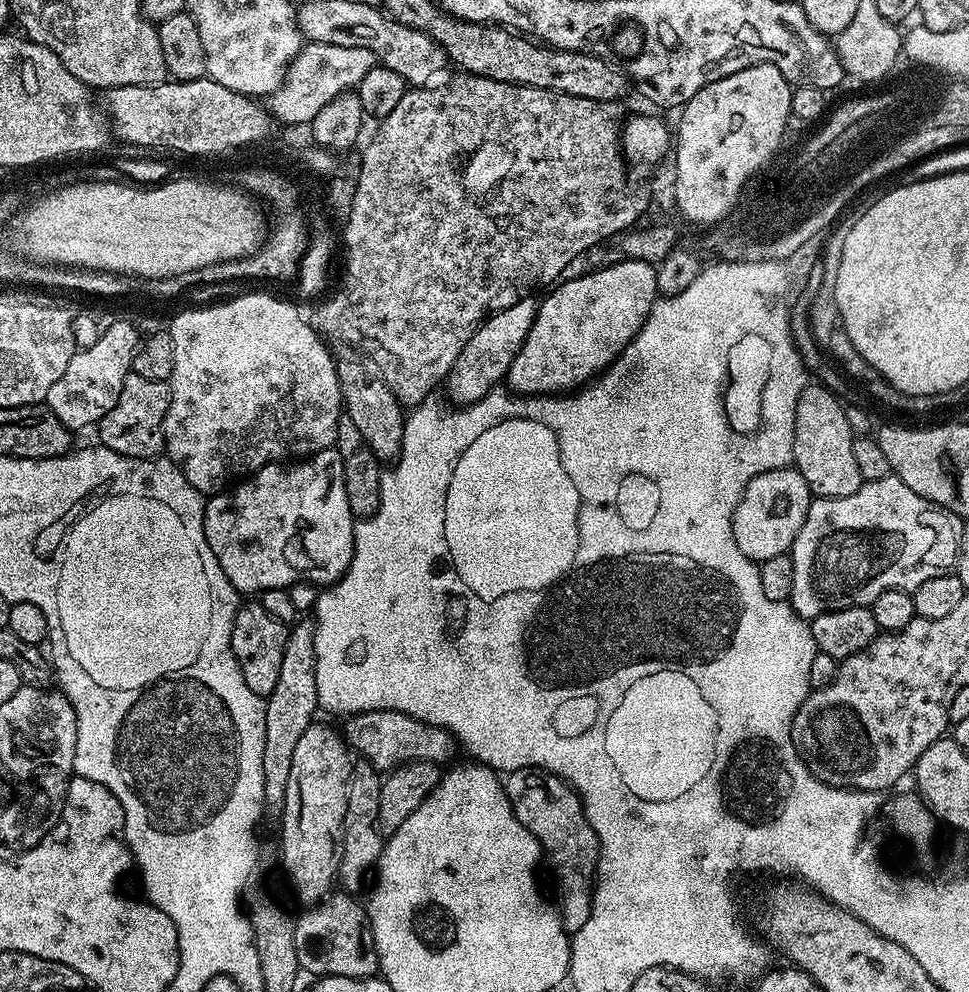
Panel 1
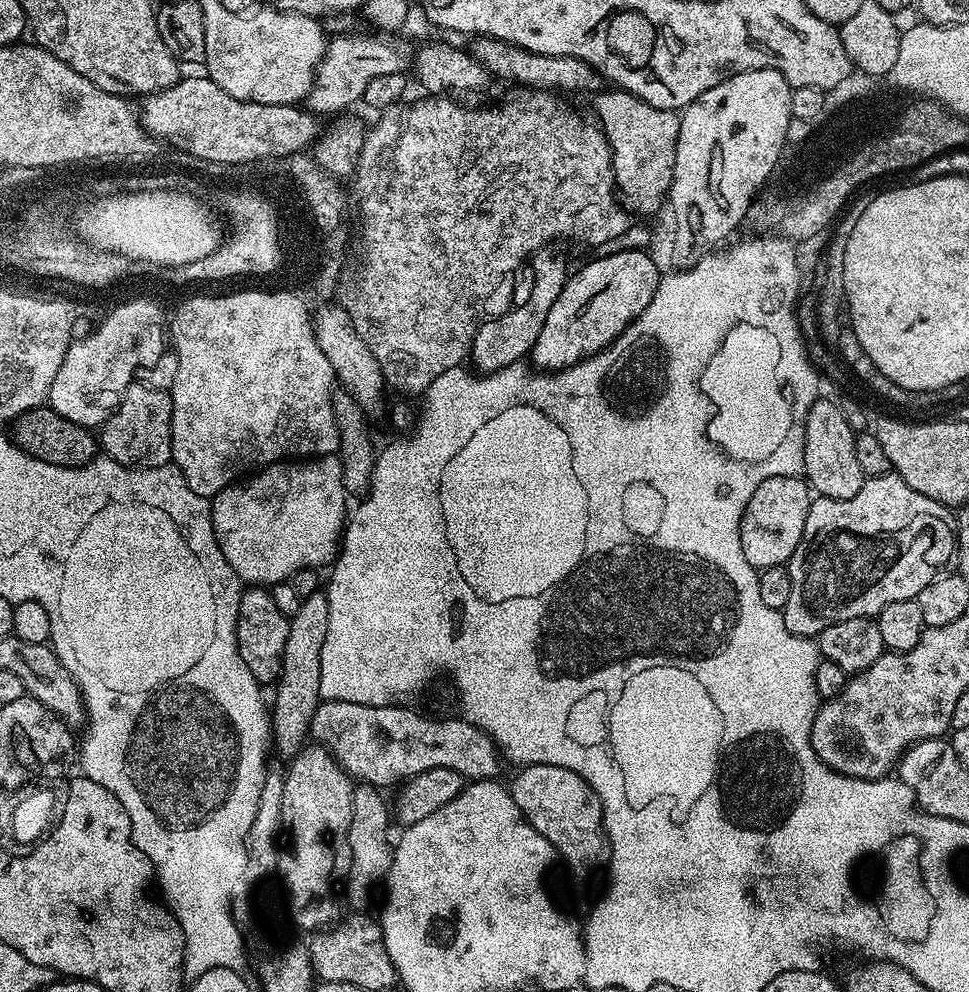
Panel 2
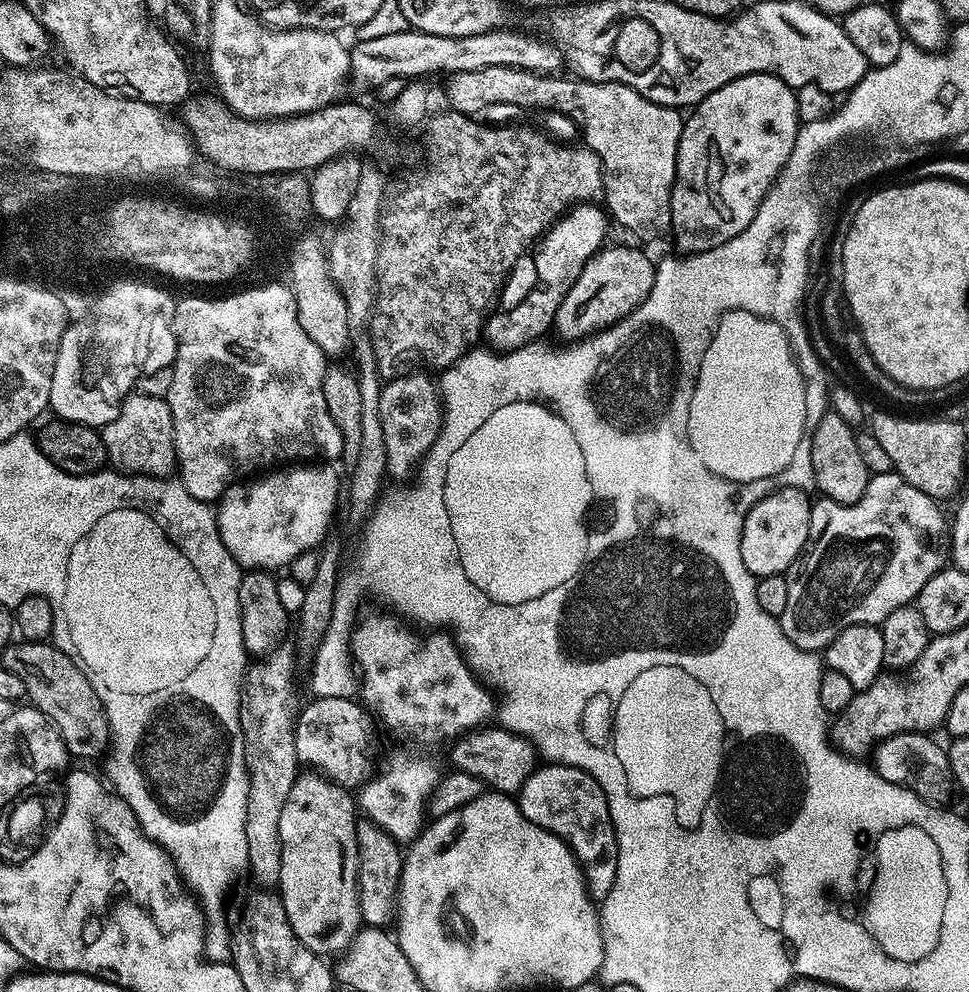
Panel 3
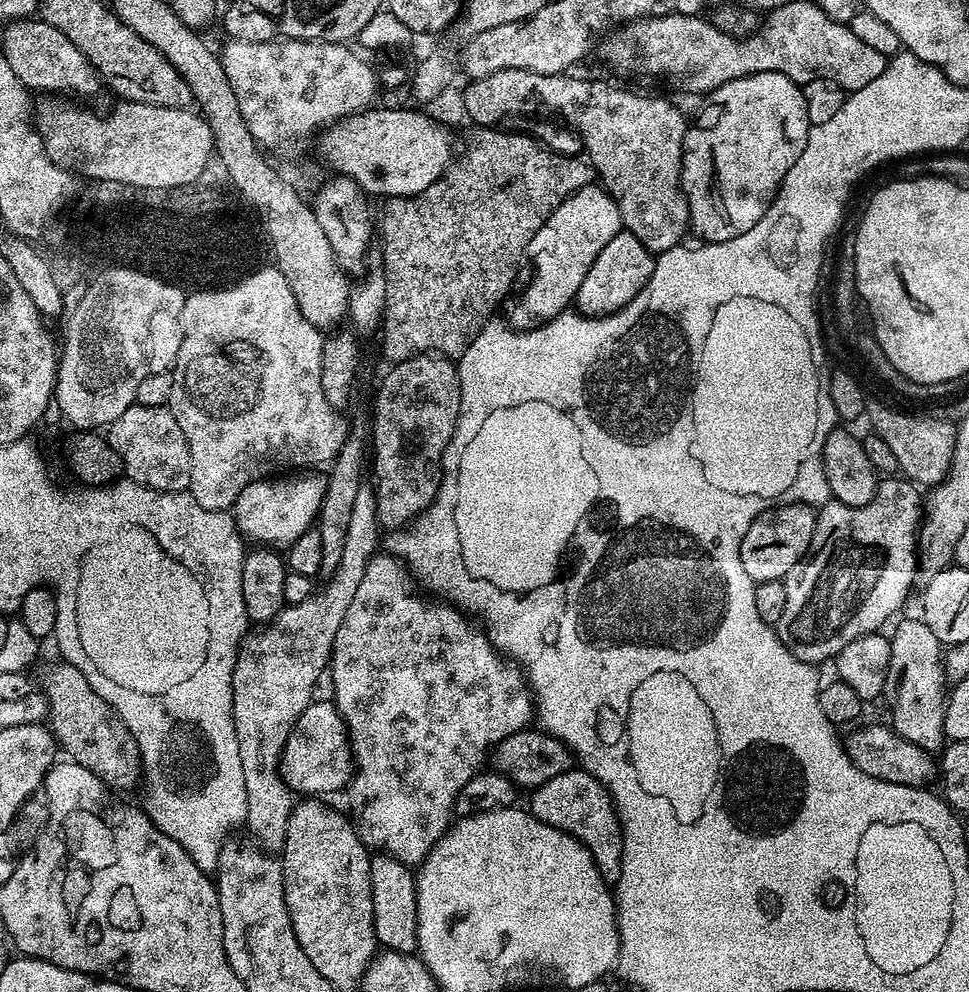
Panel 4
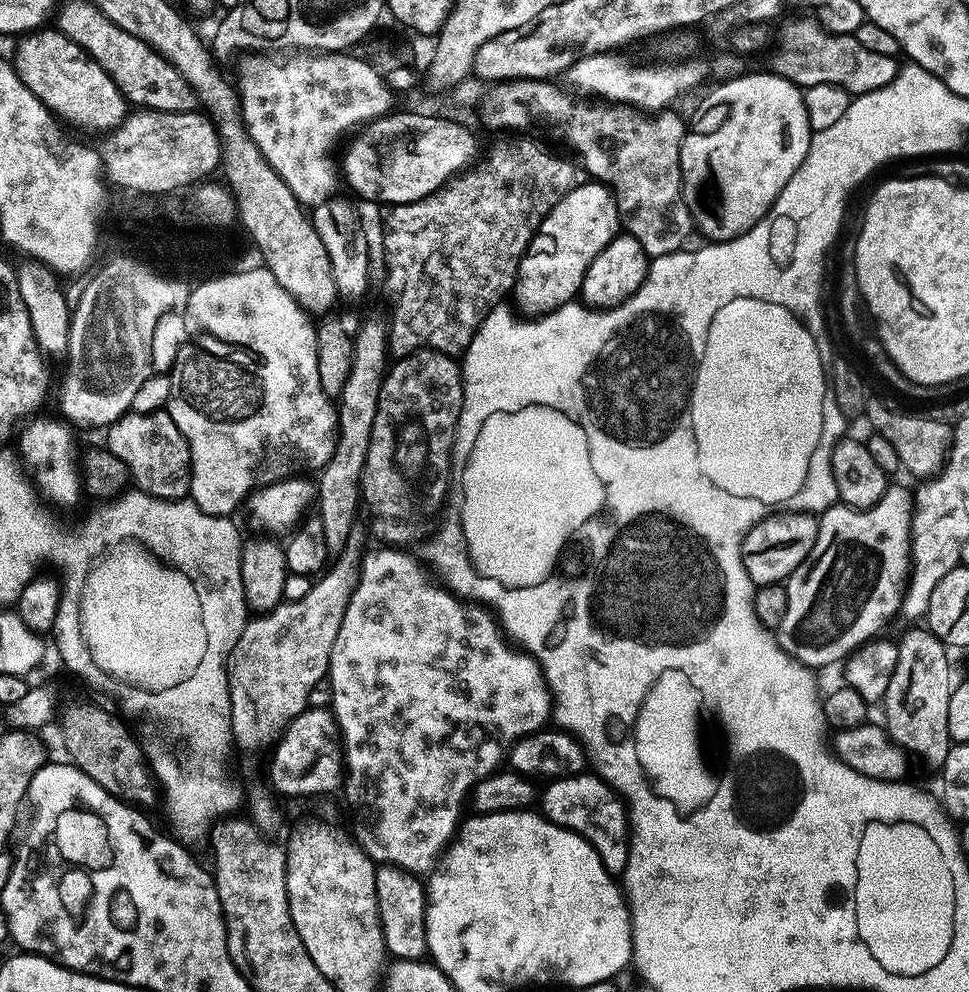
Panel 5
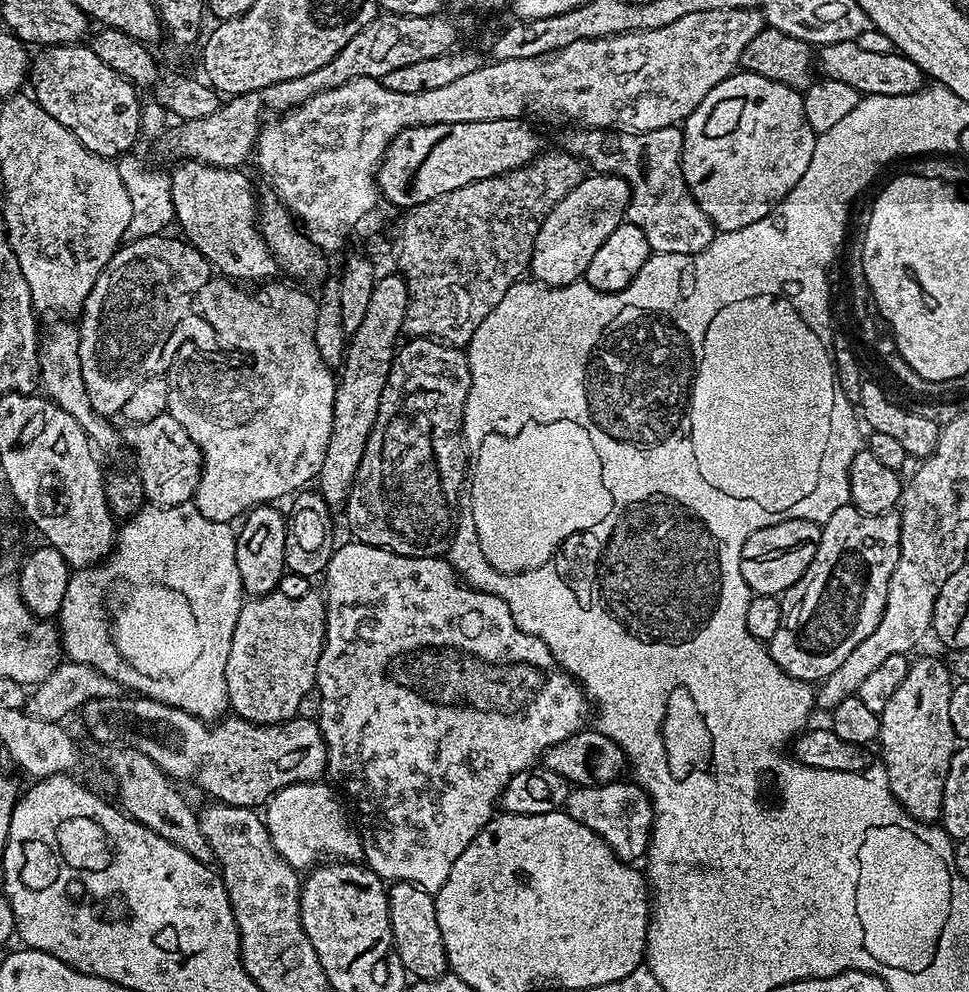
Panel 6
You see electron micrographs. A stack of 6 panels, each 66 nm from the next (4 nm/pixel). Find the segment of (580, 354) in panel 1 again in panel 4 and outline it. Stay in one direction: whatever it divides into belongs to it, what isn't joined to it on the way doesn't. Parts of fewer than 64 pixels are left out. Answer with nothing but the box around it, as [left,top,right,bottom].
[574,230,653,316]

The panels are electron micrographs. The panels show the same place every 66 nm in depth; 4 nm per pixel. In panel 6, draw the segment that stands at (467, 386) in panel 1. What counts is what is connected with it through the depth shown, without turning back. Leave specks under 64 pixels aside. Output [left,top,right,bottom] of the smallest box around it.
[531,175,629,288]

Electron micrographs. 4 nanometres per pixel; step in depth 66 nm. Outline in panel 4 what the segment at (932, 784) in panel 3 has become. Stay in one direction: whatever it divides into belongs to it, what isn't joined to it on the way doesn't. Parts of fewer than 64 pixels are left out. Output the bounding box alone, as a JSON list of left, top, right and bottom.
[842,723,938,788]

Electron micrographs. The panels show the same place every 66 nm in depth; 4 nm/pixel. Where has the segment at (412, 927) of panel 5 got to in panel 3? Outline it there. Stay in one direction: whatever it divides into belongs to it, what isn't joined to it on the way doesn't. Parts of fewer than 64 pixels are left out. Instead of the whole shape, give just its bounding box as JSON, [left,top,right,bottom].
[356,818,404,929]

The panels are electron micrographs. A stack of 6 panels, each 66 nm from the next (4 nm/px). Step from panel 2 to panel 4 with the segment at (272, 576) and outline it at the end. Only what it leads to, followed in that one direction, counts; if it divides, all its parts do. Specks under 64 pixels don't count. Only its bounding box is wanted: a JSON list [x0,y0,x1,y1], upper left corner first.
[230,474,325,546]

